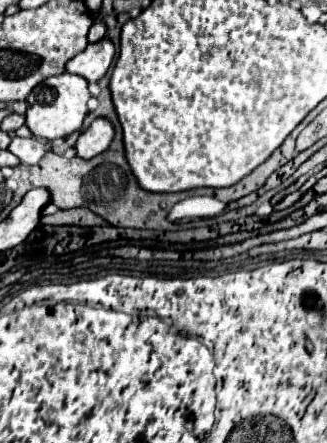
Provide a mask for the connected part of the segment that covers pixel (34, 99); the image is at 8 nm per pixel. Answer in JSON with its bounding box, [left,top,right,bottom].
[25,74,89,140]

